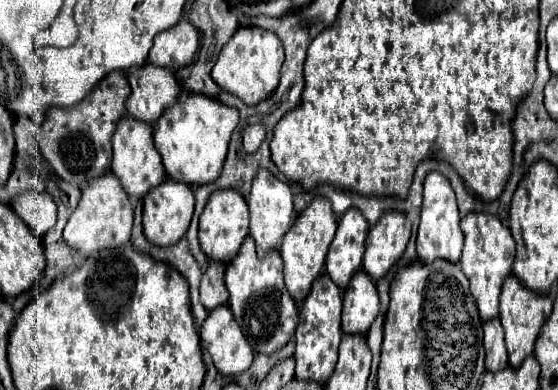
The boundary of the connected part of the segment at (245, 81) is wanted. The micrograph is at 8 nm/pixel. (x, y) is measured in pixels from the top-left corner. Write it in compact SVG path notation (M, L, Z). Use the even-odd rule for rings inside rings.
M239 28L233 38L225 44L225 48L219 54L217 64L211 70L211 78L215 84L241 98L245 104L259 104L261 100L269 98L277 84L279 84L279 70L283 64L283 44L281 40L263 28Z

